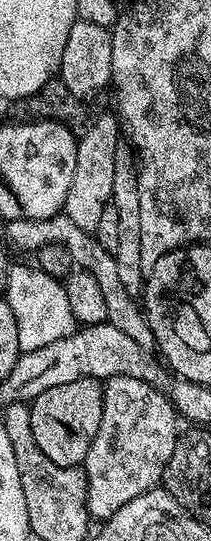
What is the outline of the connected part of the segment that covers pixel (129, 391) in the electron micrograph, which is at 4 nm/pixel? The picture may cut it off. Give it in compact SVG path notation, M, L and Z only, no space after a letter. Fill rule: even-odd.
M119 375L118 377L112 377L105 380L103 389L104 395L101 424L98 425L98 432L95 433L94 441L91 442L90 450L84 458L84 462L82 464L82 470L87 479L88 513L91 518L94 518L95 520L98 518L98 521L109 519L118 511L118 509L126 505L126 502L132 501L134 497L138 497L146 491L153 490L161 484L165 466L169 463L170 457L173 456L174 445L177 443L180 436L180 428L178 429L178 425L180 425L179 418L177 416L175 407L171 402L168 401L168 398L164 392L160 392L155 387L150 386L144 381L138 381L136 377L126 377L125 375Z

